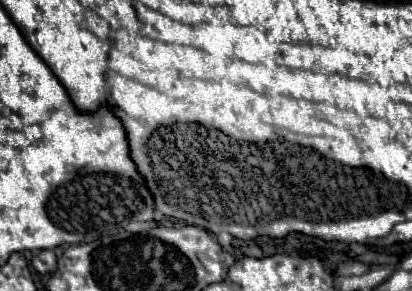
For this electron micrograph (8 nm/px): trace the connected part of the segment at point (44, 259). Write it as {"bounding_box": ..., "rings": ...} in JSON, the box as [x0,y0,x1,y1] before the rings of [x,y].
{"bounding_box":[32,250,56,274],"rings":[[[40,250],[32,258],[32,266],[38,274],[48,274],[52,268],[56,268],[56,254],[52,250]]]}

